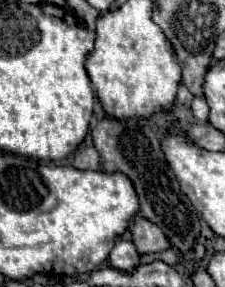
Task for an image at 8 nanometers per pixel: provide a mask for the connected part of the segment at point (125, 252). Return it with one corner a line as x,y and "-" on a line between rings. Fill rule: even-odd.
117,239
111,253
109,253
109,263
115,267
115,269
121,269
121,271
129,271
133,265
137,265
139,261
139,255
135,251
135,245
131,241
125,241
125,239

